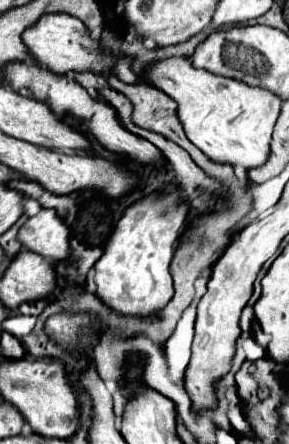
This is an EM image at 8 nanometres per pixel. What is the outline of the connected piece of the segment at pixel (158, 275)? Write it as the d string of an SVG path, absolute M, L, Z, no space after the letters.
M179 191L167 195L149 195L133 203L115 231L107 239L105 255L93 267L93 279L97 283L95 295L109 309L123 317L157 317L159 311L173 297L173 277L169 263L173 259L173 247L181 229L185 227L187 207L181 205Z

